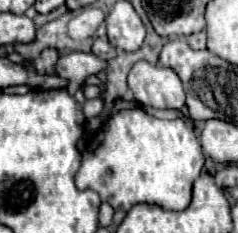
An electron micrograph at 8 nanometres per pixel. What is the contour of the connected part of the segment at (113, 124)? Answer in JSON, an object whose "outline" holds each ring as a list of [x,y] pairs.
{"outline":[[[140,108],[118,110],[98,134],[92,136],[86,150],[82,152],[82,166],[76,174],[76,186],[80,190],[94,190],[100,194],[102,202],[108,202],[114,210],[130,210],[132,206],[146,202],[156,204],[164,210],[184,210],[192,200],[192,184],[202,174],[204,168],[204,154],[196,132],[182,120],[160,120],[146,114]]]}

